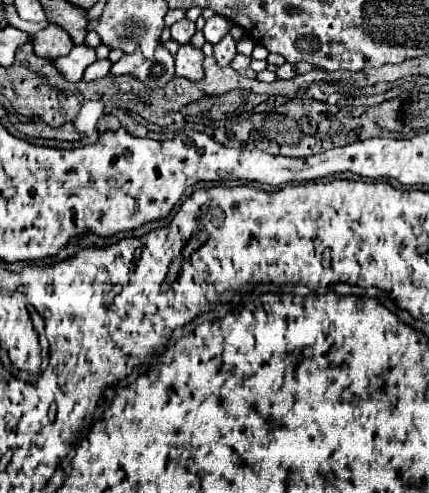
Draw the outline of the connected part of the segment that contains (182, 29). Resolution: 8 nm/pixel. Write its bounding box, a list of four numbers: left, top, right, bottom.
[171,19,195,45]

